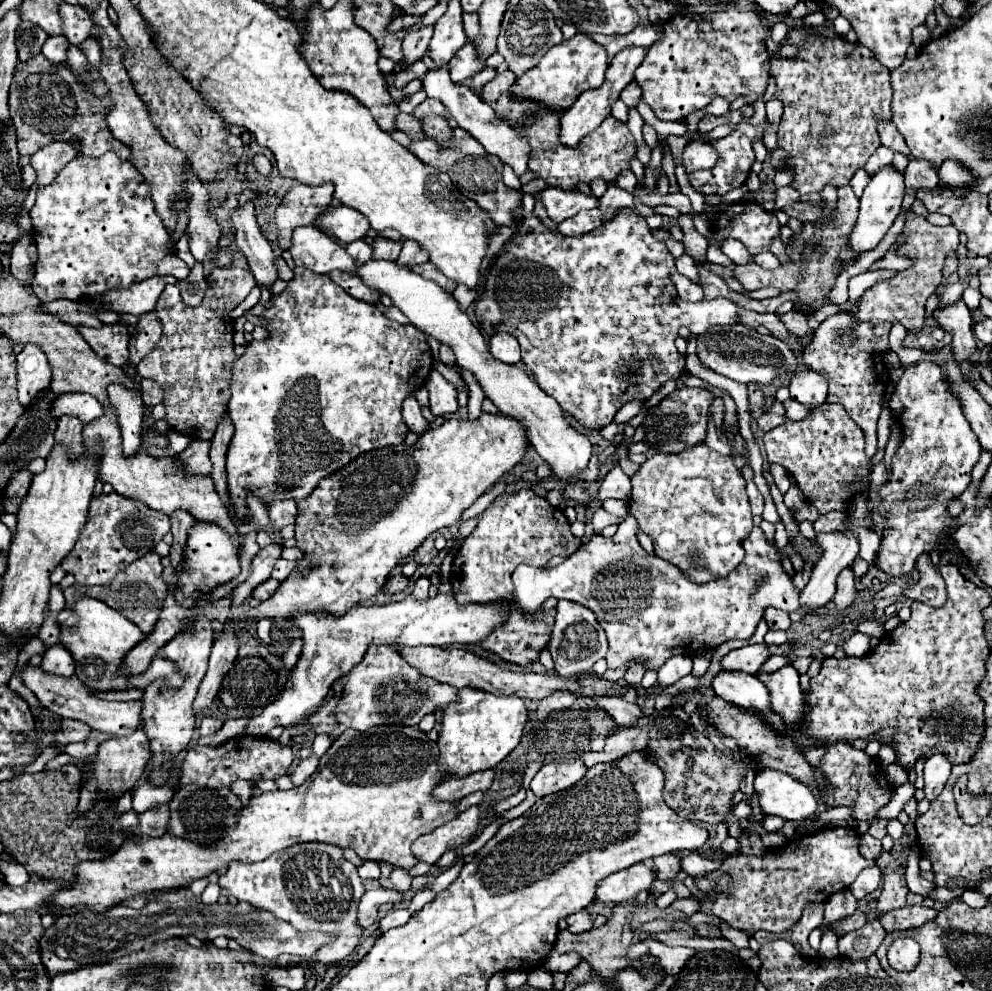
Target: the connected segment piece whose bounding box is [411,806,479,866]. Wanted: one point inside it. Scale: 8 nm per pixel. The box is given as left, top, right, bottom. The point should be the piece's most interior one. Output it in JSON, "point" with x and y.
{"point":[428,848]}

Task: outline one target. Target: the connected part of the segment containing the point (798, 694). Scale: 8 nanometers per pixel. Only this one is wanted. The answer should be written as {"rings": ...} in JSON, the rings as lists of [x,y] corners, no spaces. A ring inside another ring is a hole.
{"rings":[[[783,666],[781,670],[767,674],[759,672],[757,678],[765,684],[771,696],[771,708],[783,716],[785,724],[791,730],[797,730],[797,726],[803,720],[805,704],[803,704],[803,690],[799,688],[799,672],[791,666]]]}

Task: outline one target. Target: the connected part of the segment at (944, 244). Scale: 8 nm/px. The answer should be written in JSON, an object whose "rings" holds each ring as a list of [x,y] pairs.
{"rings":[[[909,212],[903,234],[907,238],[907,244],[899,248],[899,254],[911,258],[913,266],[905,272],[899,272],[895,278],[875,284],[871,290],[867,290],[861,296],[861,306],[855,318],[871,322],[871,324],[899,322],[909,332],[913,332],[913,330],[919,330],[925,322],[925,302],[941,282],[941,270],[943,270],[943,262],[947,254],[951,250],[957,250],[959,246],[959,232],[955,226],[933,226],[925,218]]]}

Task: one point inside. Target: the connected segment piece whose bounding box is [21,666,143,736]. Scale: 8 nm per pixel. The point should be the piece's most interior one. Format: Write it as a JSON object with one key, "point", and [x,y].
{"point":[68,698]}

